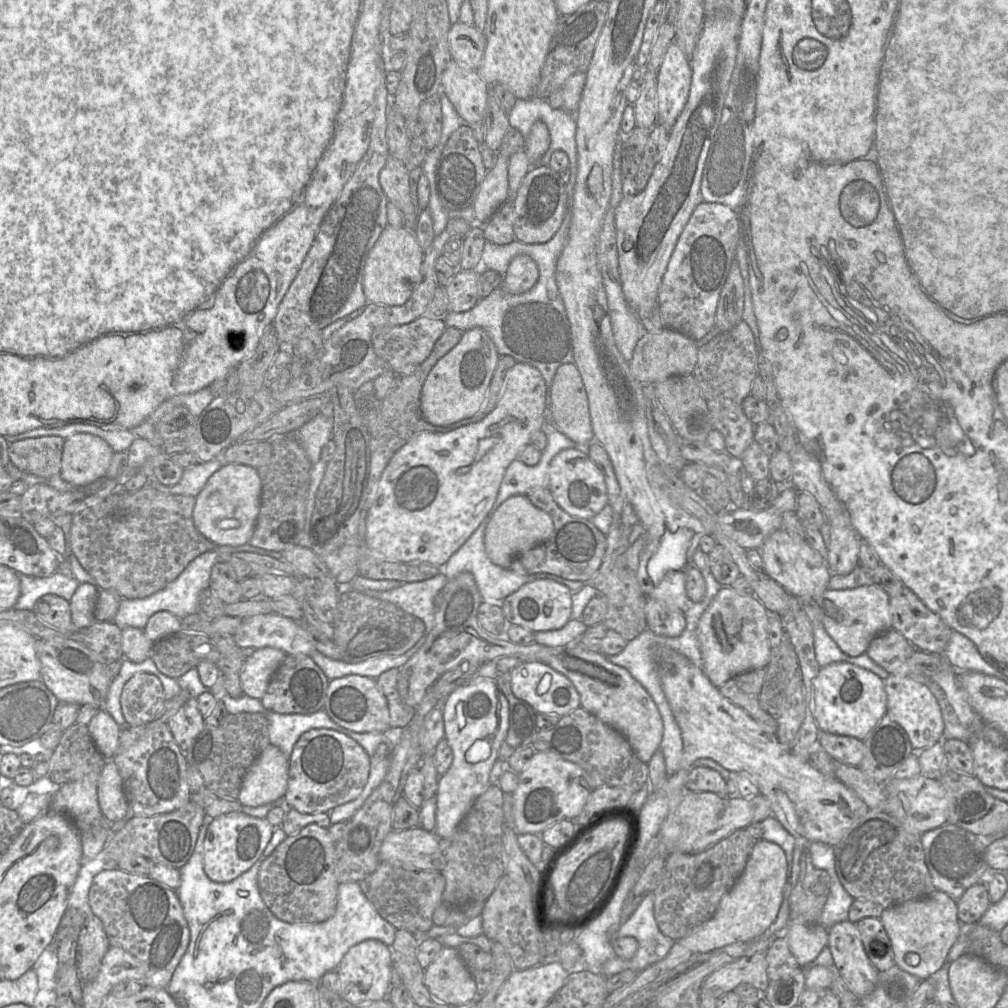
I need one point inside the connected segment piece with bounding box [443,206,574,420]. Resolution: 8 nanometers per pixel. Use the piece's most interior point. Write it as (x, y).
(533, 328)

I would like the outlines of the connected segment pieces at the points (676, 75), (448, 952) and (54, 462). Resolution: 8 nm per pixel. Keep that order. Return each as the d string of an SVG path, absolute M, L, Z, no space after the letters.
M672 42L657 72L657 124L668 129L674 126L687 103L691 79L690 59Z
M443 947L424 970L424 984L439 1000L463 1005L477 996L476 983L457 948Z
M60 436L30 437L10 442L10 462L24 472L52 477L60 474L64 442Z

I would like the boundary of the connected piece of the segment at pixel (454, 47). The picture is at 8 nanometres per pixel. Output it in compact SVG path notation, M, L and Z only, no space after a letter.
M456 22L451 25L448 42L452 60L476 70L484 57L486 38L474 25Z

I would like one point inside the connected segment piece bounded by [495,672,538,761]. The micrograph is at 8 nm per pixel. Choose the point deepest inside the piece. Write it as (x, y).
(522, 727)

